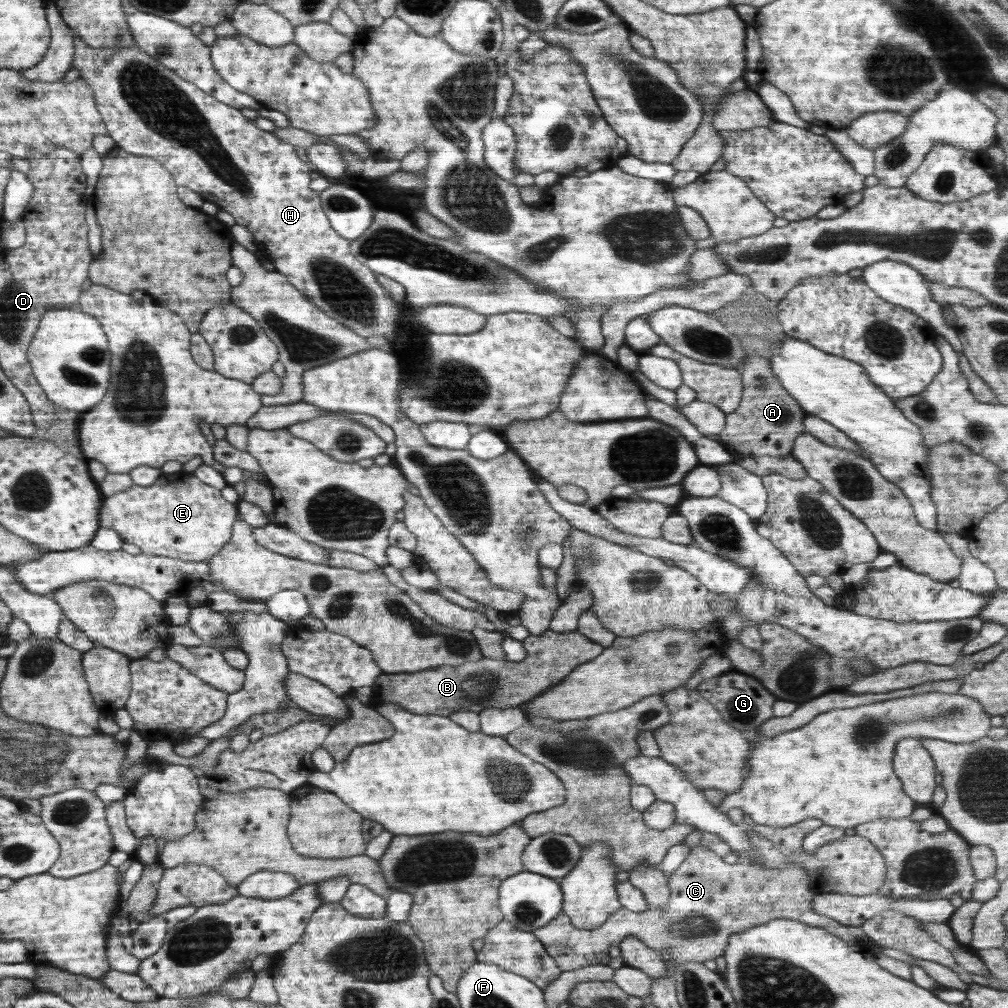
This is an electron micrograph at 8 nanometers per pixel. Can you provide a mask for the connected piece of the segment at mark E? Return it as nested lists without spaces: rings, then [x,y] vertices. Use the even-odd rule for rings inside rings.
[[[184,469],[174,474],[164,473],[150,486],[132,485],[124,492],[106,497],[101,508],[101,525],[116,530],[124,542],[133,542],[141,548],[142,553],[178,558],[184,562],[208,562],[221,553],[221,549],[231,540],[236,518],[236,503],[230,504],[220,496],[218,488],[204,484],[193,473]]]

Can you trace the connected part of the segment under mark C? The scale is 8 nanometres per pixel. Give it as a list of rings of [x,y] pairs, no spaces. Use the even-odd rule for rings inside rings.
[[[702,845],[692,847],[686,859],[670,875],[667,886],[670,897],[664,908],[646,911],[631,911],[620,907],[613,912],[602,926],[586,930],[574,926],[570,917],[560,913],[546,926],[533,930],[536,938],[545,946],[546,952],[557,962],[561,971],[576,970],[585,966],[596,965],[600,955],[608,955],[610,946],[619,946],[626,937],[635,936],[643,940],[650,948],[657,950],[666,962],[700,962],[718,958],[723,954],[731,934],[746,930],[754,925],[767,923],[775,918],[797,920],[808,925],[825,928],[830,934],[844,942],[865,940],[865,932],[861,926],[843,925],[829,916],[817,913],[812,908],[814,892],[808,888],[810,879],[802,866],[794,863],[785,864],[782,868],[761,869],[750,864],[748,860],[740,860],[736,864],[726,863],[715,852]]]

